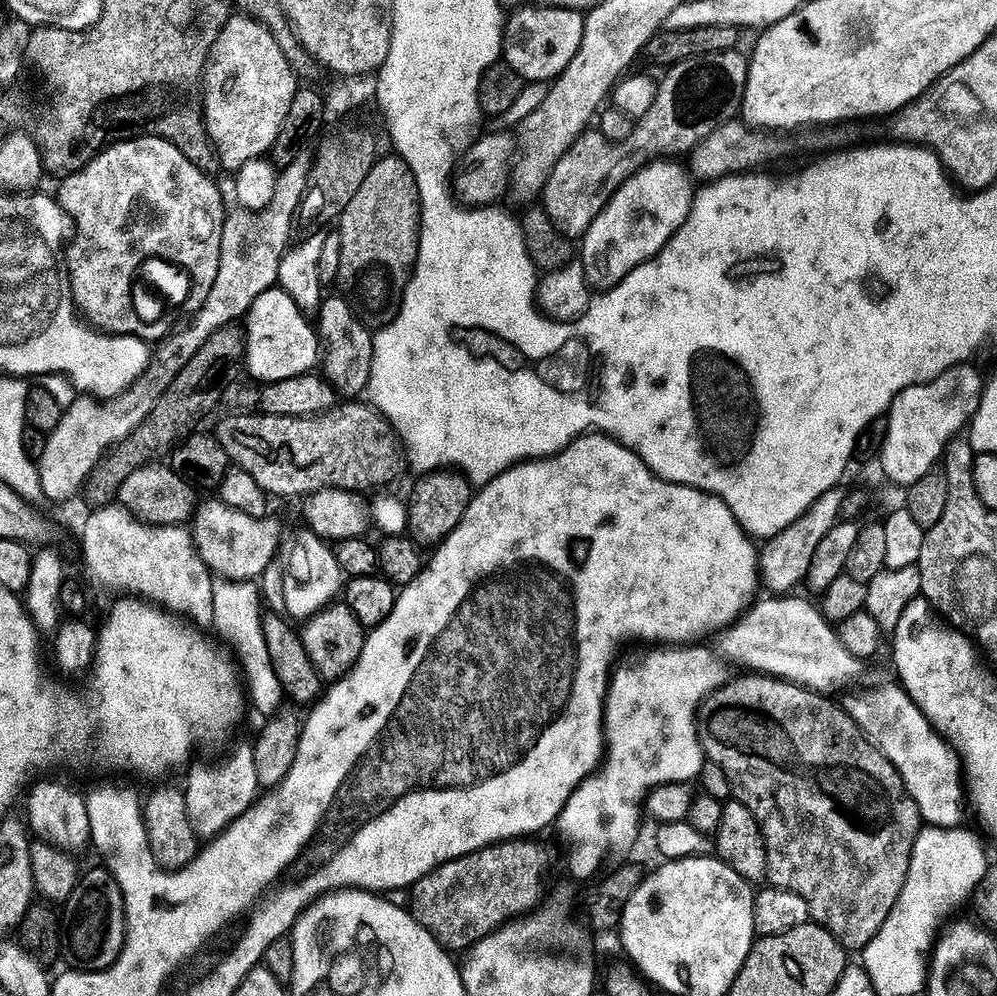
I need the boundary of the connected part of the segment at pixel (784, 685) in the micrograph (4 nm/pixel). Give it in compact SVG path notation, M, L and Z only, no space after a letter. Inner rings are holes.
M765 674L744 675L746 676L740 676L737 680L736 677L729 679L727 684L723 684L711 696L707 697L698 709L698 735L705 757L711 763L713 760L728 775L728 780L732 783L732 792L736 795L733 797L752 811L752 816L760 830L763 847L766 849L767 883L771 887L781 888L806 898L806 902L810 906L812 920L815 923L819 924L821 928L825 928L827 932L833 932L840 945L847 948L849 953L863 953L867 944L882 930L886 918L890 918L890 914L906 886L906 878L910 874L912 855L916 845L914 828L922 828L922 817L920 814L898 814L898 818L894 818L894 816L864 816L864 794L896 794L896 790L888 790L888 786L884 784L886 780L872 774L870 770L858 770L858 768L852 768L852 762L844 762L844 715L849 712L847 707L838 706L834 701L827 700L826 697L820 696L824 694L819 691L789 683L787 680L776 679L774 676ZM894 820L898 822L898 824L894 824L894 830L888 830L888 828L862 828L864 832L872 832L872 834L880 832L880 836L882 836L882 832L886 832L886 838L878 838L878 840L872 838L870 840L870 836L864 836L864 834L856 832L856 830L860 830L860 824L892 824Z

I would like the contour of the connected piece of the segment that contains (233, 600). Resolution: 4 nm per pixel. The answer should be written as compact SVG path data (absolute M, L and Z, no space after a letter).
M230 582L224 588L217 589L215 594L213 629L226 640L238 658L243 679L245 676L251 689L250 698L255 708L264 718L271 717L283 707L286 695L270 658L265 634L266 622L262 620L262 602L256 594L256 586L251 583Z

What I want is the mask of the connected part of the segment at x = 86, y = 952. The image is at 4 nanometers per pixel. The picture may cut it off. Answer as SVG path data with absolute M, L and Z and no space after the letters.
M104 866L93 872L86 871L79 877L79 884L69 897L62 912L62 952L73 969L86 972L104 972L120 961L124 952L124 942L128 939L128 911L124 909L124 895L116 879Z

